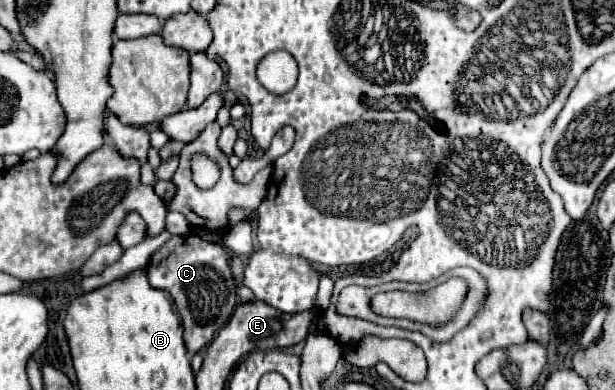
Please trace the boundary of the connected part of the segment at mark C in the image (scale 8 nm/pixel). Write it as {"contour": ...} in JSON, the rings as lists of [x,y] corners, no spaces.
{"contour":[[[196,235],[170,237],[156,253],[152,253],[146,275],[152,287],[164,289],[172,295],[184,321],[184,341],[188,355],[196,355],[202,347],[206,347],[226,325],[238,305],[236,281],[230,269],[228,251],[218,243],[204,241]]]}

